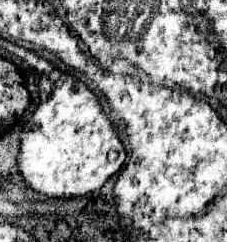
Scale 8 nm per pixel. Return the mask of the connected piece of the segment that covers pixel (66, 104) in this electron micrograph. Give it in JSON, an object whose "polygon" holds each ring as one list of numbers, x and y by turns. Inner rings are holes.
{"polygon":[[38,54,24,56,24,60,38,74,40,102,20,132,20,154,16,156,20,176,34,192,48,198,66,200,100,190,104,182,122,168,126,152,118,140,116,128,102,112,98,96,66,72,62,72,62,78,58,80,52,78,54,68],[42,82,48,82,50,90,42,88],[112,150,116,152,114,160,108,158]]}

